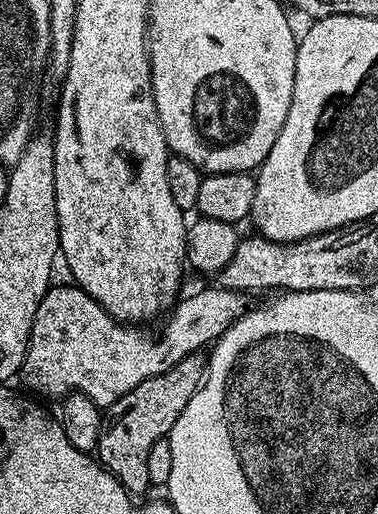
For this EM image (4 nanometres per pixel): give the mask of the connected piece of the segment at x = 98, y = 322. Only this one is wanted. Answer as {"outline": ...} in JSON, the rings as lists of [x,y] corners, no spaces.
{"outline":[[[73,283],[55,284],[44,295],[34,316],[24,363],[20,370],[21,380],[26,380],[38,393],[51,393],[55,399],[73,391],[88,395],[88,399],[92,399],[100,407],[108,407],[116,403],[116,399],[128,395],[132,387],[144,383],[144,379],[168,371],[189,353],[205,350],[251,308],[252,301],[247,294],[221,287],[213,288],[202,289],[191,297],[183,296],[165,314],[161,323],[142,324],[117,321],[112,315],[108,315],[108,311],[104,311],[104,307],[100,307],[100,303],[96,303],[96,299],[89,297]]]}

